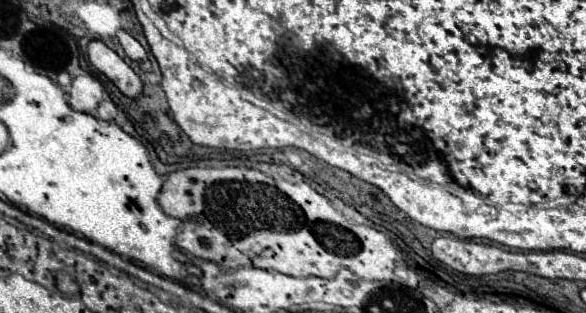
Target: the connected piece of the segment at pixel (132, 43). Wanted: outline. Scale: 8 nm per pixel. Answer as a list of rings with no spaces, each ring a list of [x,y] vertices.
[[[117,31],[117,41],[131,61],[143,61],[147,57],[147,51],[141,47],[141,43],[137,39],[133,39],[129,33]]]

